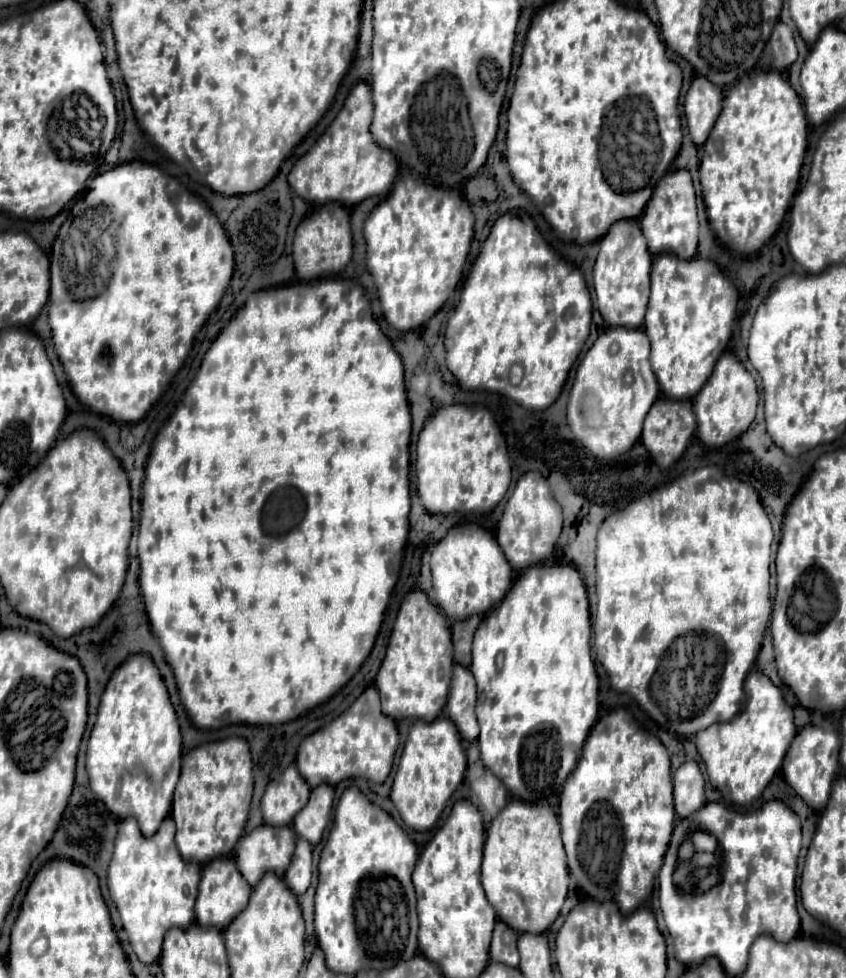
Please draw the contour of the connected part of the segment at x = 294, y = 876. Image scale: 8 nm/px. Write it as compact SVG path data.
M298 839L296 843L296 851L284 881L296 897L304 895L312 883L312 847L304 839Z

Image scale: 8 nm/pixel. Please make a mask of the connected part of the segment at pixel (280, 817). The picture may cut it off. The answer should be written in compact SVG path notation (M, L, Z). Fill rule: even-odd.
M290 765L280 779L272 781L262 797L262 815L268 825L292 825L296 813L306 805L310 797L310 787L298 773L294 765Z

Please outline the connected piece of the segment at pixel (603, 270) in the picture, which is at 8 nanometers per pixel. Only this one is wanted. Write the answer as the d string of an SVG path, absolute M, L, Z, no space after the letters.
M634 219L616 221L606 237L600 239L600 253L593 268L594 290L598 297L598 311L606 327L640 329L650 295L650 271L652 255L646 249L646 239Z

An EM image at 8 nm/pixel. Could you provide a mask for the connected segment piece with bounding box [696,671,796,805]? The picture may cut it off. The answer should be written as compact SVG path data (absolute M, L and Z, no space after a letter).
M752 671L744 681L744 703L740 713L728 723L714 723L696 735L696 747L706 763L710 783L730 793L738 805L750 805L758 799L770 779L782 765L786 749L794 739L796 725L780 689L760 671Z

